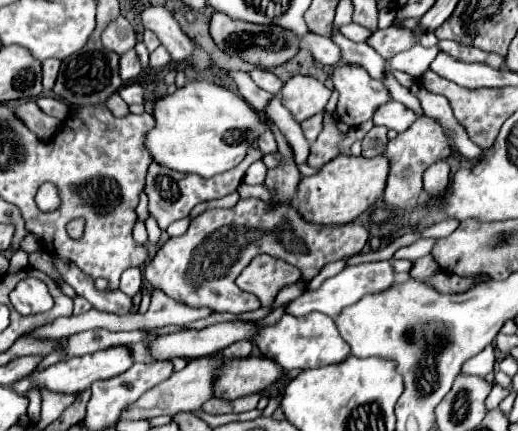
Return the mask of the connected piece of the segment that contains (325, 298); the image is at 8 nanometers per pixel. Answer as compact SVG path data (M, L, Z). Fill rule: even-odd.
M377 261L377 263L361 263L361 265L349 265L345 267L341 273L337 273L335 277L323 281L323 285L315 291L305 291L301 293L297 299L289 301L283 309L285 313L289 315L295 315L295 317L303 317L307 313L313 313L313 311L319 311L319 313L325 313L329 317L337 317L341 313L341 309L345 309L347 305L351 303L357 303L359 299L363 299L365 295L369 293L381 293L385 291L391 283L393 283L393 269L391 269L391 263L389 261Z

